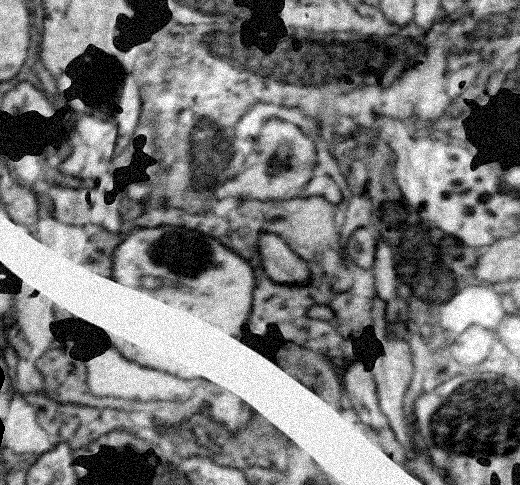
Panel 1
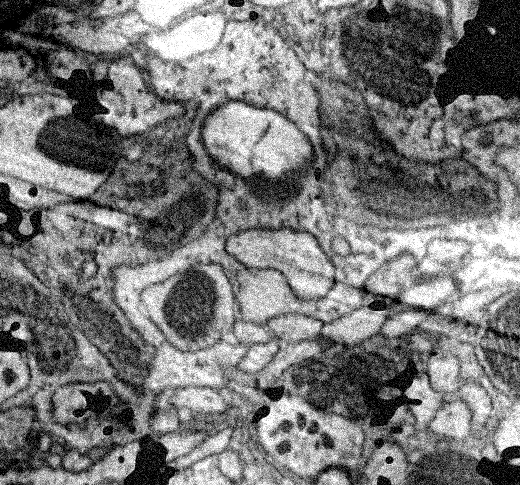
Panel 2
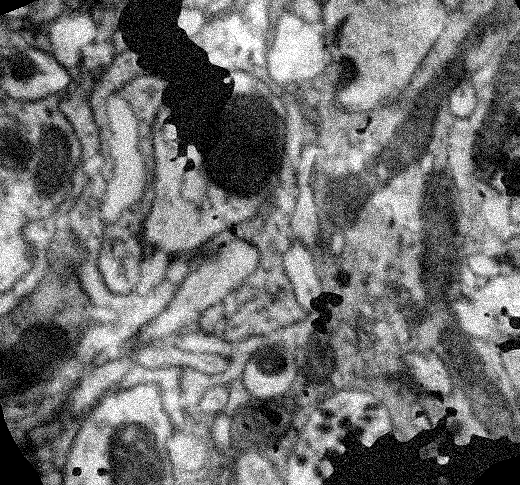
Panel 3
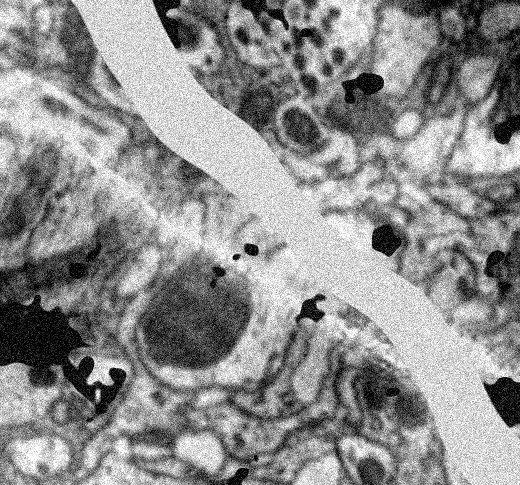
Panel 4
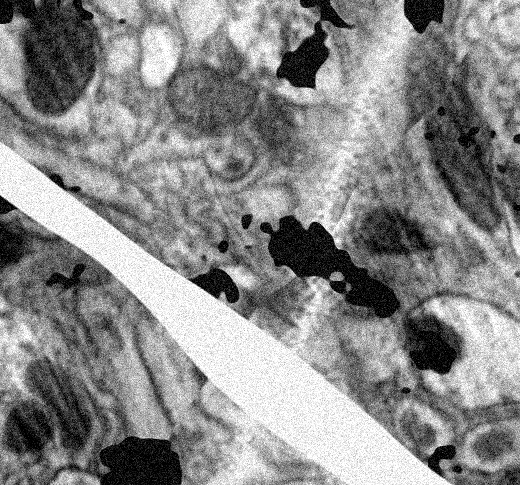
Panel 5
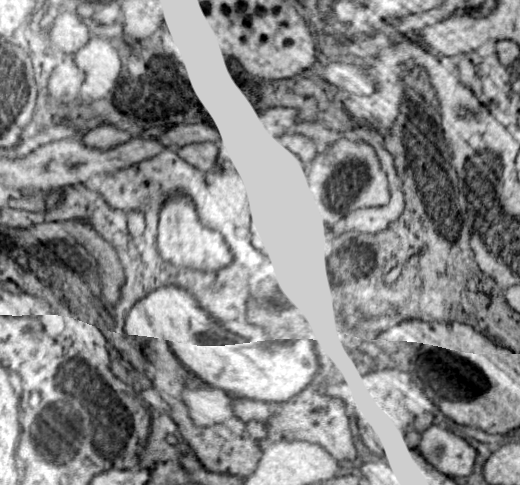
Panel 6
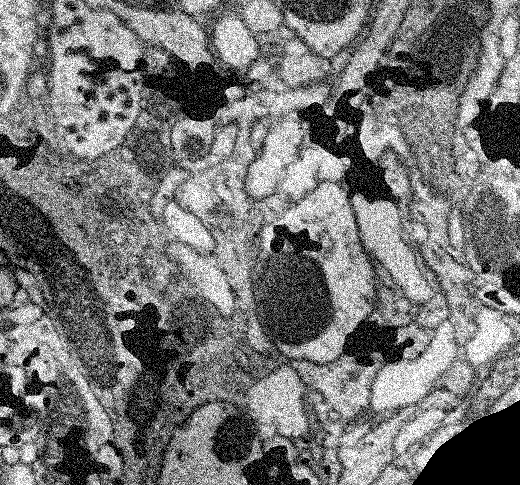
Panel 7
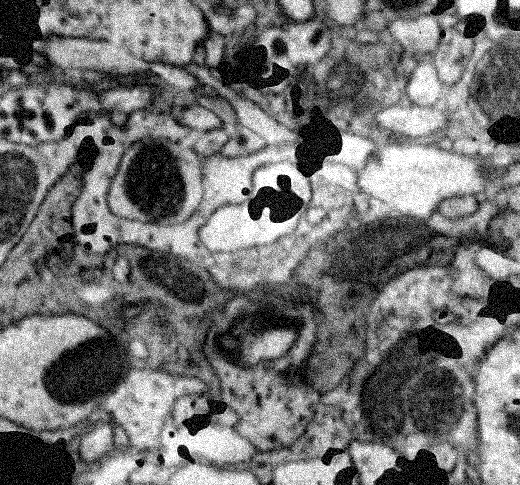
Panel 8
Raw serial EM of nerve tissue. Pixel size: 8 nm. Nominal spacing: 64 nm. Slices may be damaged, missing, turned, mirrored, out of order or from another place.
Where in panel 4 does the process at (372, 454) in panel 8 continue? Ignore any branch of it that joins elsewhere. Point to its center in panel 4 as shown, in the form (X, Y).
(366, 462)

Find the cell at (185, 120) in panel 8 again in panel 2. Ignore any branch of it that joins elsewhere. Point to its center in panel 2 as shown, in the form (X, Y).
(254, 361)

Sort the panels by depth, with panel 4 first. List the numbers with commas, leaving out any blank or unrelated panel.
4, 3, 7, 5, 1, 6, 2, 8

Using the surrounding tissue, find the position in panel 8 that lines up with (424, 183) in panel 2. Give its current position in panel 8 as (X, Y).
(411, 252)

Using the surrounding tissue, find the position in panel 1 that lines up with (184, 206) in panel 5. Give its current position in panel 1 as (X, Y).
(328, 302)

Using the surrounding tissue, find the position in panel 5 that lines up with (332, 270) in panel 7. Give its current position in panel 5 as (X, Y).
(187, 382)

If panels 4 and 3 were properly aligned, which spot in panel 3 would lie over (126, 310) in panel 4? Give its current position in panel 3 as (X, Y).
(304, 127)

